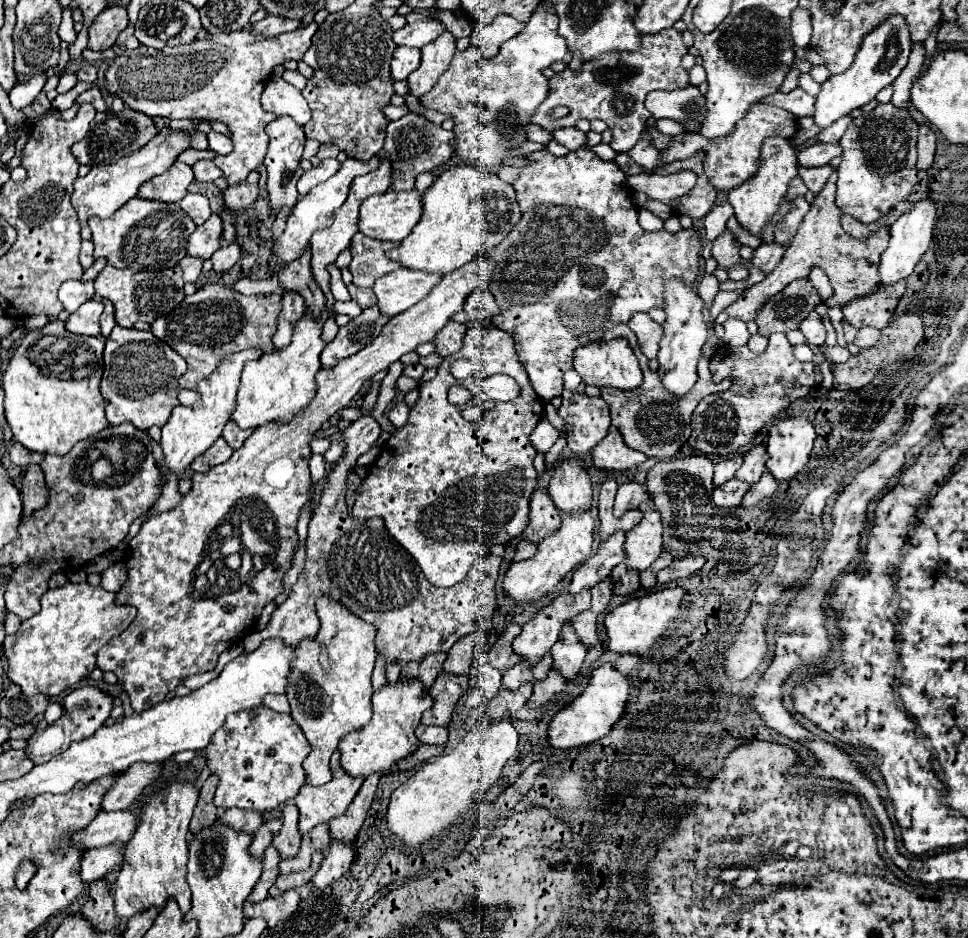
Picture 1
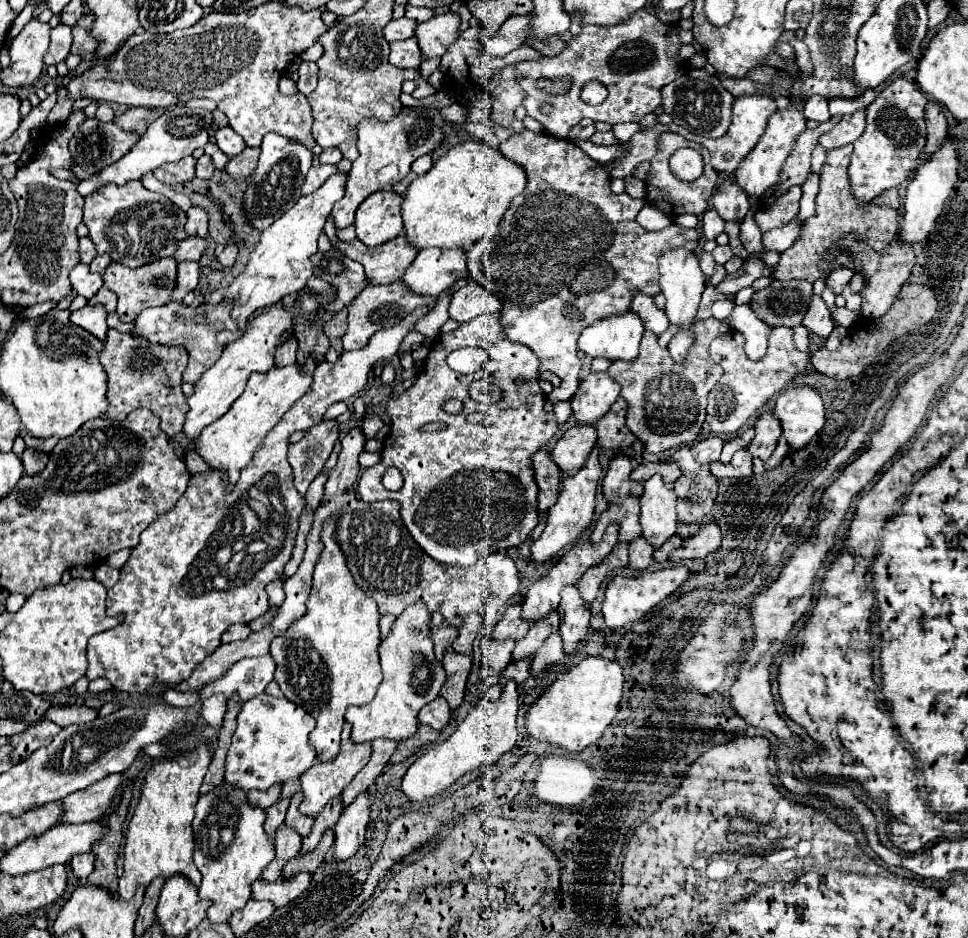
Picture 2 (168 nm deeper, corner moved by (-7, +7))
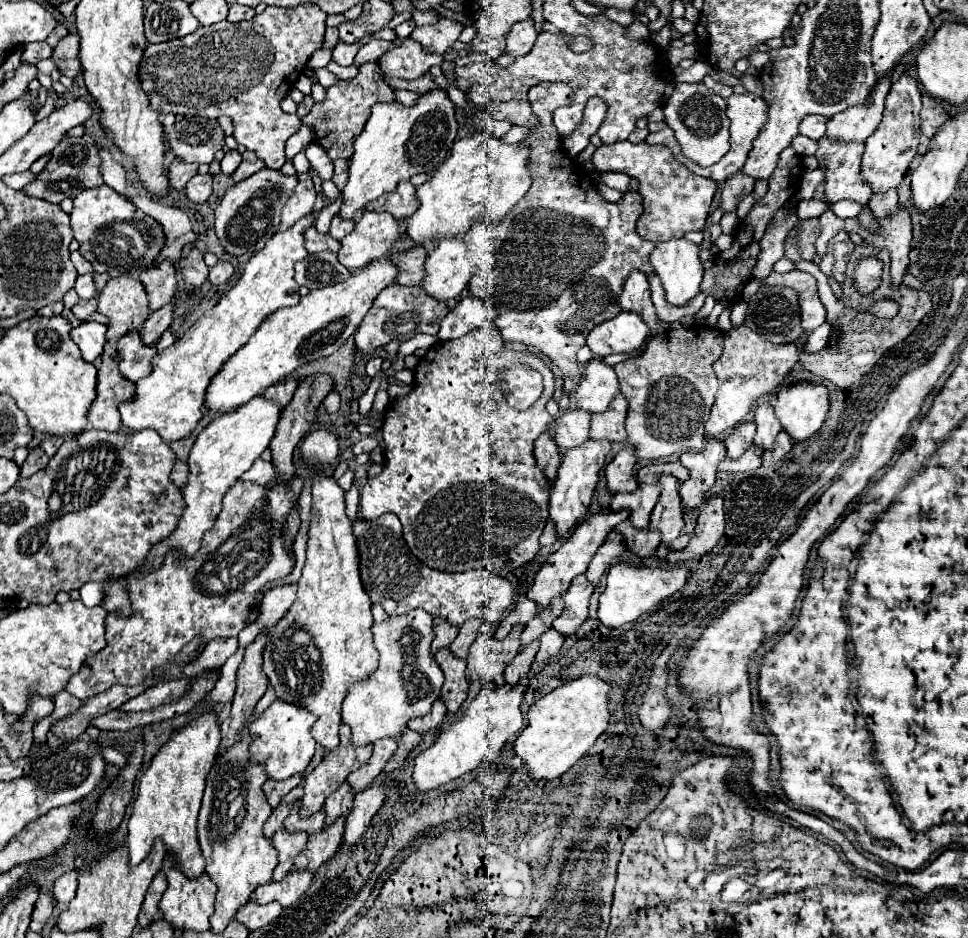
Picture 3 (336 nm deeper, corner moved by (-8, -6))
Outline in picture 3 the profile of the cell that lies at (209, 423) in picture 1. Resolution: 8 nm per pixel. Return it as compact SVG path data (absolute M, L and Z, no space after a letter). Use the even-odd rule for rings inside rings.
M404 232L398 236L398 240L392 244L392 248L372 260L368 266L356 270L350 274L348 280L330 284L318 290L312 290L310 294L302 296L296 306L276 310L270 314L260 328L254 332L254 336L248 340L246 346L242 346L220 370L220 374L212 380L212 386L208 388L208 402L206 408L212 412L232 412L240 404L246 404L254 396L262 394L268 386L276 384L284 376L292 374L296 368L304 366L306 362L324 358L334 354L350 334L358 330L358 324L366 316L366 312L372 308L374 298L396 280L398 276L398 264L394 262L396 254L402 254L416 244L410 240L410 236Z

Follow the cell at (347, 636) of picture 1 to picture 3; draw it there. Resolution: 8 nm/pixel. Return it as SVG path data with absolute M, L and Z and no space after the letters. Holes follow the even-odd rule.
M322 470L310 474L312 510L306 542L306 564L296 582L296 600L288 612L270 628L264 648L262 670L280 700L302 704L318 716L314 740L332 750L338 746L340 706L352 682L376 670L376 648L372 642L372 600L360 580L360 556L352 522L346 516L344 490Z

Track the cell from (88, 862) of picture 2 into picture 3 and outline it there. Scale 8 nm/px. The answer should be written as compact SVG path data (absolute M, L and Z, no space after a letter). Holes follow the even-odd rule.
M76 870L72 872L66 872L64 876L60 876L56 882L54 882L54 900L58 906L64 906L68 904L74 896L76 896L76 886L78 886L78 880L76 880Z

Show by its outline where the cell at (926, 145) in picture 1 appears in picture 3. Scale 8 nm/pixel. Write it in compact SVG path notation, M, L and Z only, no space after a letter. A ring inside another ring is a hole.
M924 92L924 96L922 96L922 110L920 110L920 142L918 142L918 154L924 154L928 150L928 142L932 138L932 134L946 120L948 120L948 114L942 108L942 104L936 98L932 98L932 96L928 96Z

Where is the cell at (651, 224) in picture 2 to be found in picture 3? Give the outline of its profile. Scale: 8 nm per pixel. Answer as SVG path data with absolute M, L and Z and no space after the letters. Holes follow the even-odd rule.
M672 238L658 242L650 252L650 264L662 280L666 300L674 306L686 304L700 292L704 266L698 258L698 250L696 244L684 238Z

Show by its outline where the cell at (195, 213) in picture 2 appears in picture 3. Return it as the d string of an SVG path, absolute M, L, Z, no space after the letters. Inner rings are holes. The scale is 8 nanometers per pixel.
M196 248L190 250L190 254L186 258L180 260L180 272L184 276L184 282L198 288L206 282L206 276L208 276L208 266L204 264L204 254L198 252Z

